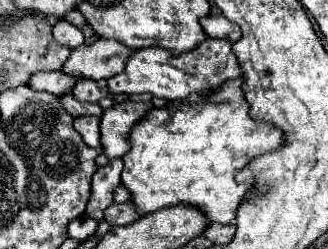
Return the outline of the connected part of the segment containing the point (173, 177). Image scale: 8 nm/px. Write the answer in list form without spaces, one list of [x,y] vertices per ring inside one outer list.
[[[242,77],[232,79],[208,99],[202,99],[197,93],[192,93],[184,101],[172,101],[162,109],[152,109],[144,121],[134,125],[134,131],[130,133],[132,149],[128,155],[122,157],[122,185],[130,191],[130,203],[136,207],[136,213],[140,217],[172,205],[194,205],[206,215],[210,223],[234,223],[236,207],[248,191],[248,185],[236,183],[234,175],[248,163],[248,159],[274,151],[282,143],[280,129],[272,127],[270,123],[258,123],[250,119],[250,107],[242,95],[240,85]]]

